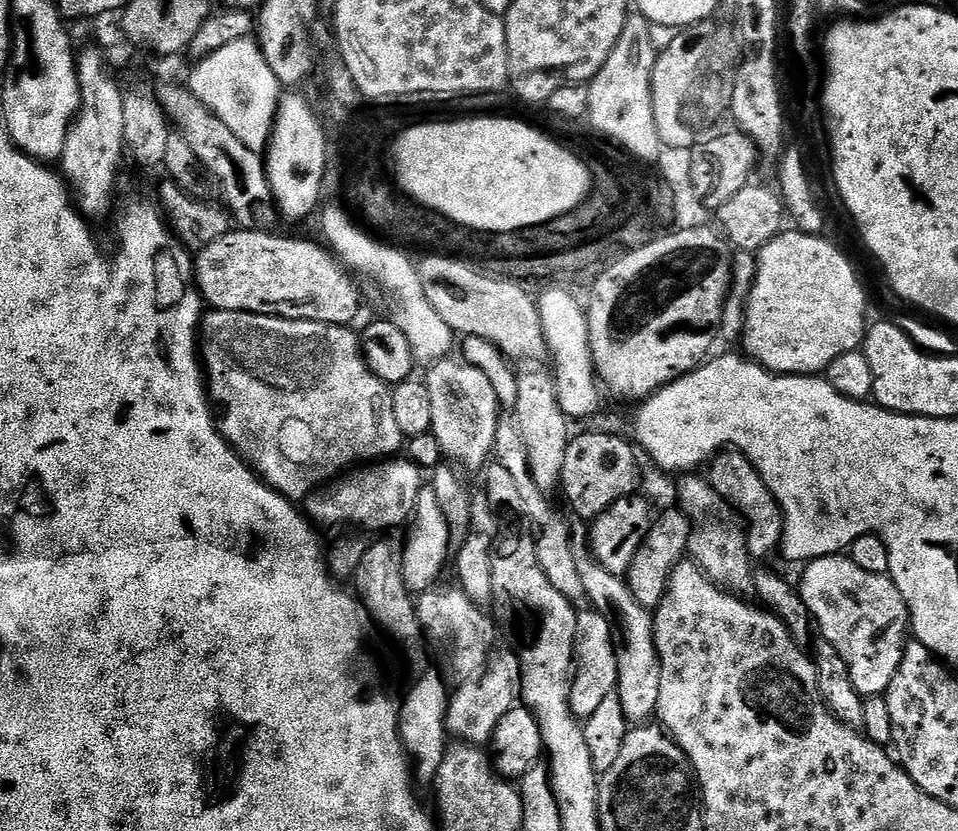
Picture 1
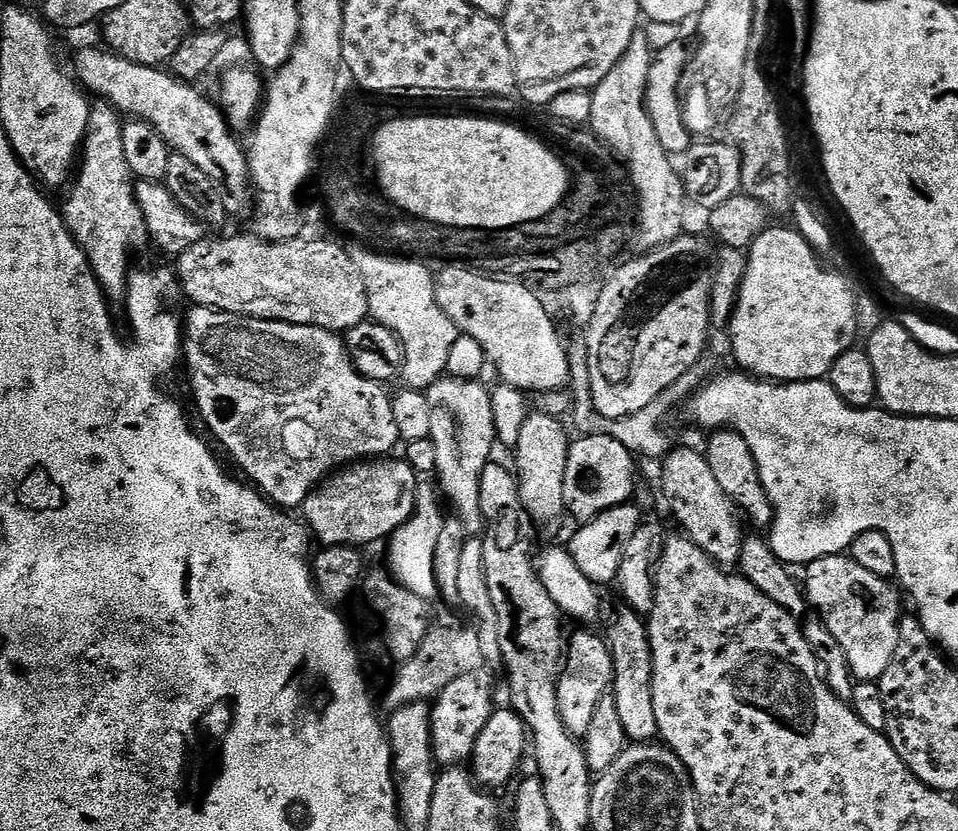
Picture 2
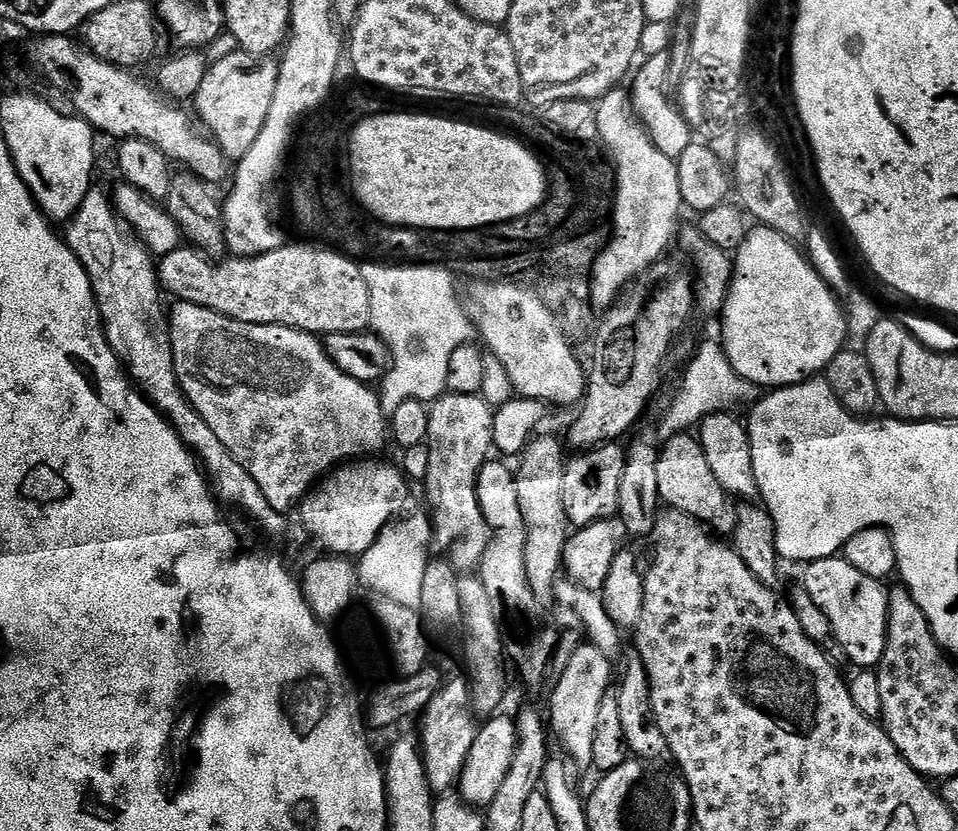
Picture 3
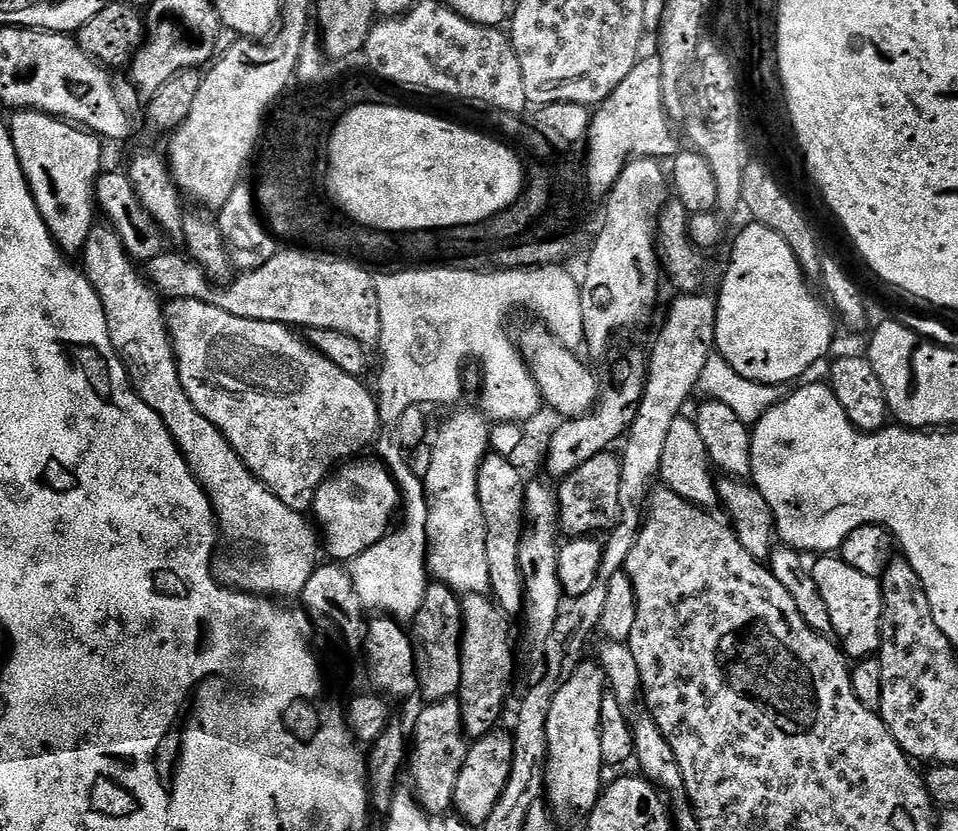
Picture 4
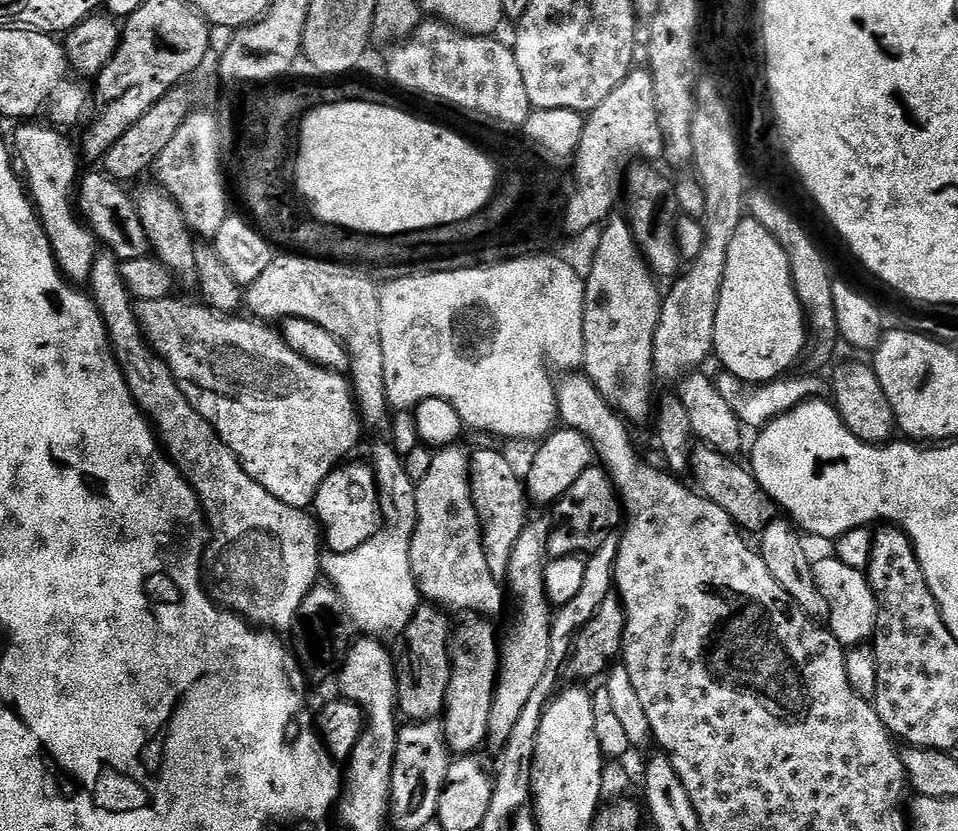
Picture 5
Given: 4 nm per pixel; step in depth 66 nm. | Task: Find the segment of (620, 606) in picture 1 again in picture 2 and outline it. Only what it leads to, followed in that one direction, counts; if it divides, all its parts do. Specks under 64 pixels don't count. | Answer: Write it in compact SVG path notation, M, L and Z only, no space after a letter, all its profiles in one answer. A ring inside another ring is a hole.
M621 607L621 612L612 620L612 625L606 631L608 647L612 649L612 686L610 694L614 702L618 702L618 714L622 714L622 726L626 730L632 744L647 744L655 741L660 735L658 718L654 715L654 666L652 665L652 651L645 617L641 613L633 612L631 608Z

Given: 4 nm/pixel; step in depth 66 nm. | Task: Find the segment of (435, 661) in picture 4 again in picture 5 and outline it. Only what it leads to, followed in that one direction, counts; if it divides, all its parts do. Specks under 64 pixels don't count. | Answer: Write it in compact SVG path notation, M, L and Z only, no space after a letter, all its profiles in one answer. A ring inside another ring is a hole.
M421 603L414 618L406 626L406 630L398 637L400 652L395 653L396 681L398 682L398 708L408 715L412 722L435 720L444 711L447 687L450 685L452 672L449 660L449 644L454 629L449 613L438 604Z

